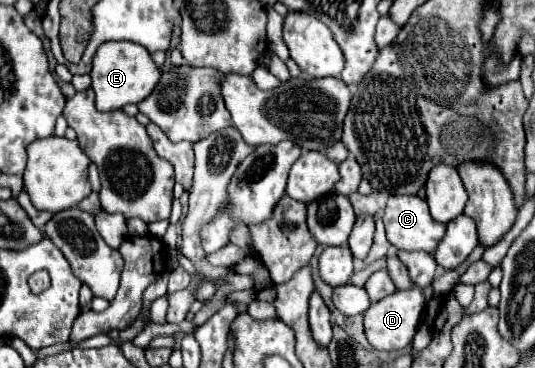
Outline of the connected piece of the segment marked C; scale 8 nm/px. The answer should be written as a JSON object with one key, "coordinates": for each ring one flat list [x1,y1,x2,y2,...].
{"coordinates":[[391,196,383,214,387,240,397,250,435,252,445,224,431,218,427,202,419,196]]}

